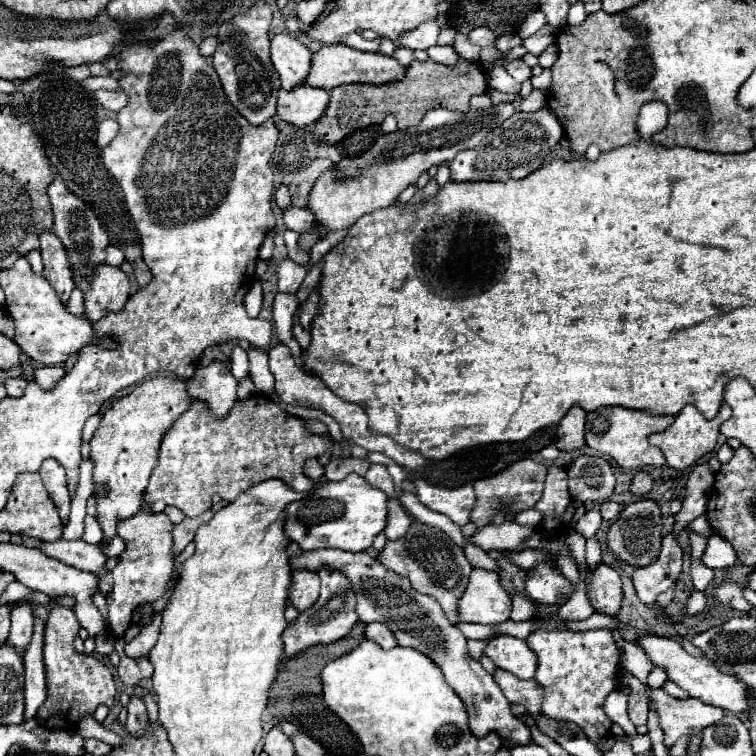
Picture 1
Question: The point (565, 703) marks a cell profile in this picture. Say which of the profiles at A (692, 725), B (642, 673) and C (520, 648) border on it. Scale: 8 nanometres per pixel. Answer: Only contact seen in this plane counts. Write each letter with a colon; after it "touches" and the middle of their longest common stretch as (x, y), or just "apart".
A: touches (619, 678)
B: touches (618, 650)
C: touches (535, 655)

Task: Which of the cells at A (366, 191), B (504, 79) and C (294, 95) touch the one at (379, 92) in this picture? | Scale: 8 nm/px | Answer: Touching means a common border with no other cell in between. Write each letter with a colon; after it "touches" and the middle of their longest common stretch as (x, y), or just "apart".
A: touches (435, 108)
B: touches (485, 79)
C: touches (324, 109)

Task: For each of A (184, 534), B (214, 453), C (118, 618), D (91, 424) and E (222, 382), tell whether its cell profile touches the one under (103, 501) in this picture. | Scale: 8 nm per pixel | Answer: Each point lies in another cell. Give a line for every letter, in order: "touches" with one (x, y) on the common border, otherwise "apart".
A: apart
B: touches (159, 447)
C: touches (127, 518)
D: touches (97, 428)
E: touches (188, 390)

